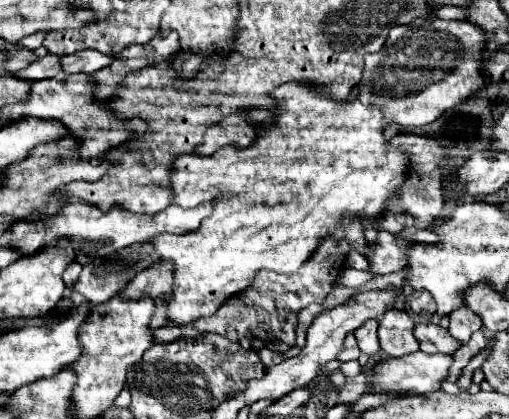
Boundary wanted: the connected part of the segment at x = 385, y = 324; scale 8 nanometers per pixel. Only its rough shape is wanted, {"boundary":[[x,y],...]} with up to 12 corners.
{"boundary":[[386,311],[378,323],[388,357],[418,351],[406,311]]}

